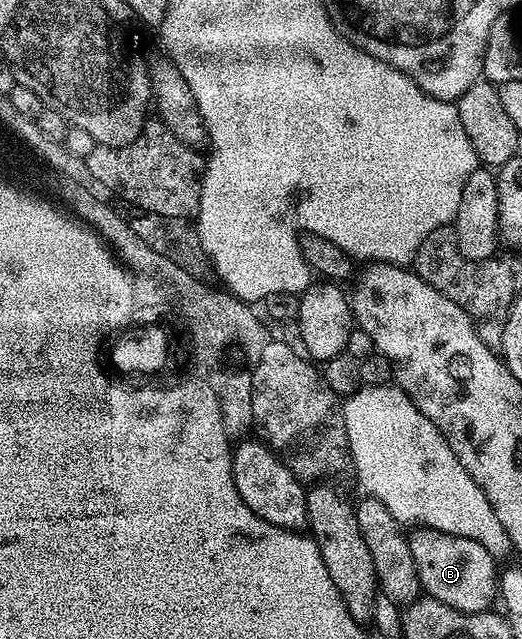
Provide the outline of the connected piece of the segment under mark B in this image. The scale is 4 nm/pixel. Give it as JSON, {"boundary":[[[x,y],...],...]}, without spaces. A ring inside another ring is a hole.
{"boundary":[[[416,527],[408,537],[408,546],[410,555],[414,555],[421,590],[427,596],[463,613],[487,613],[493,608],[498,597],[498,561],[482,543],[454,533]]]}

